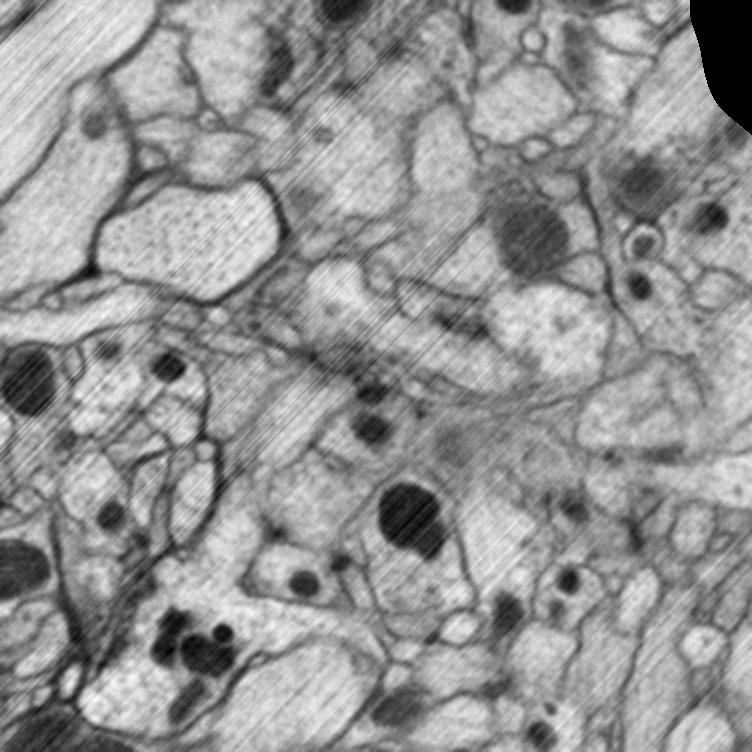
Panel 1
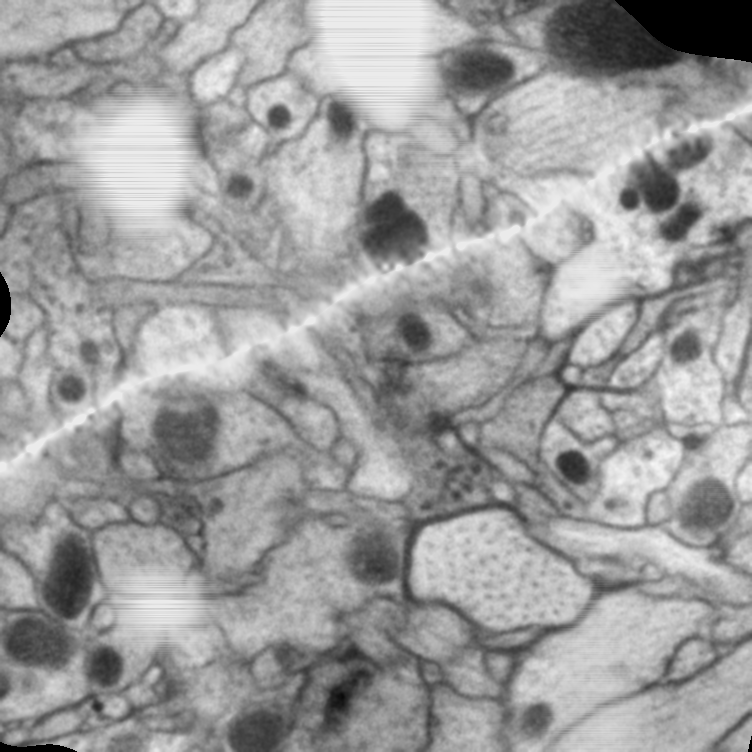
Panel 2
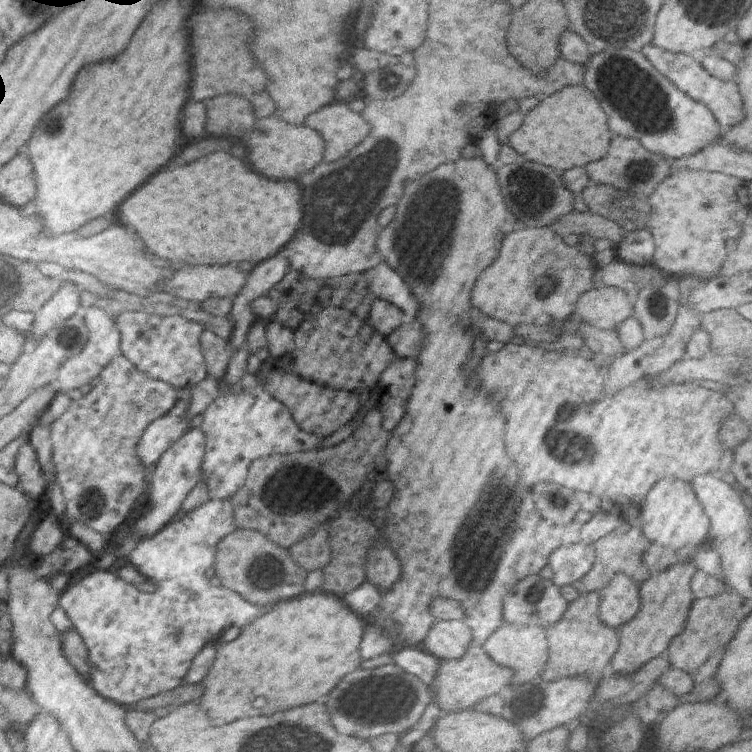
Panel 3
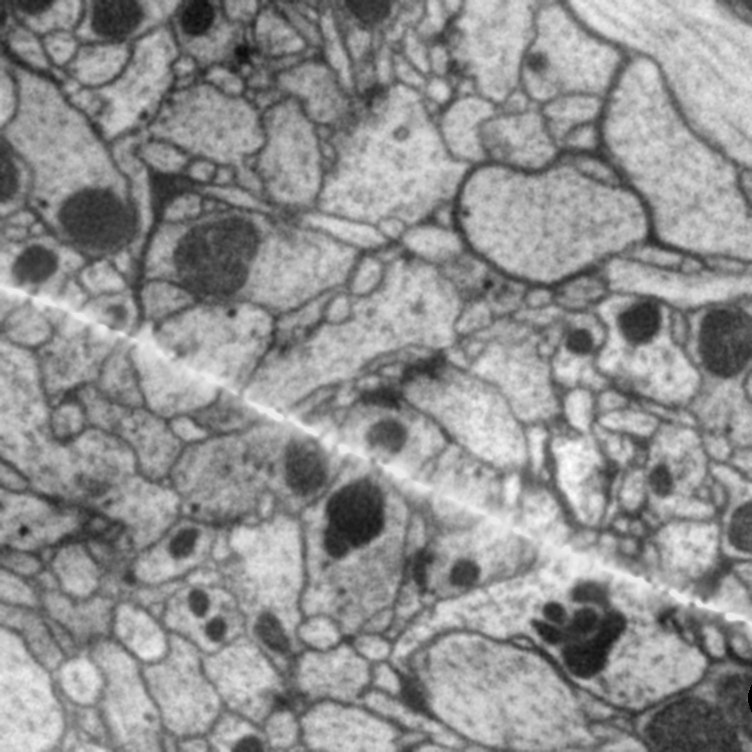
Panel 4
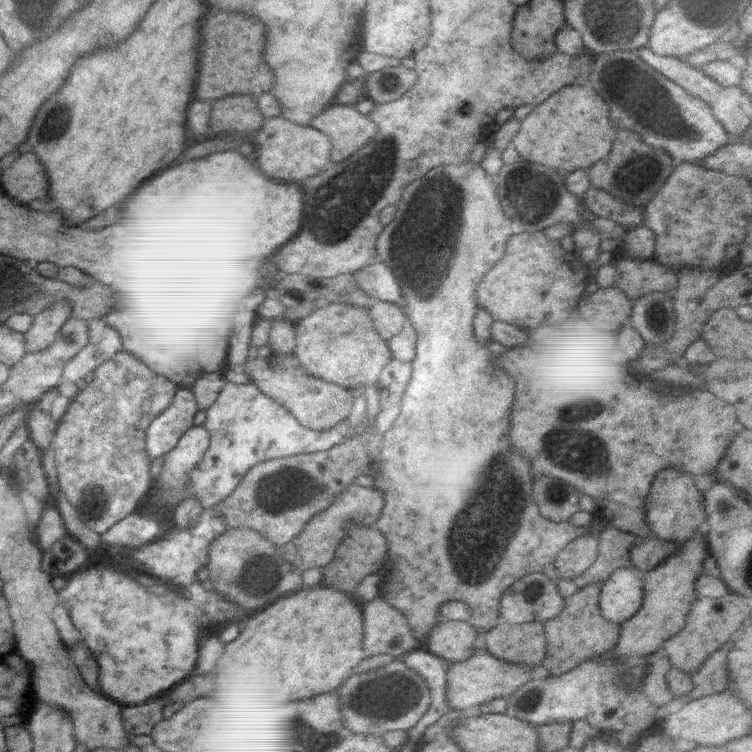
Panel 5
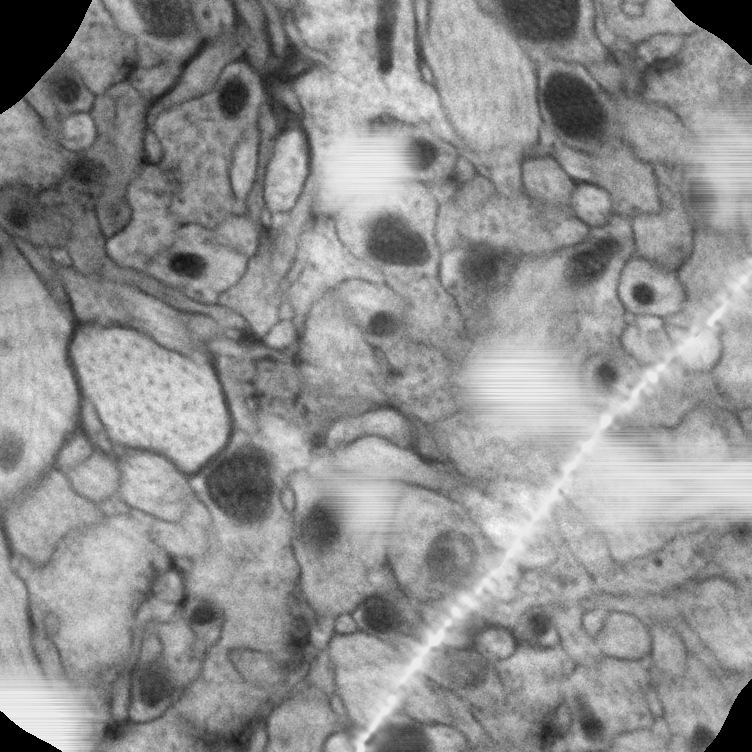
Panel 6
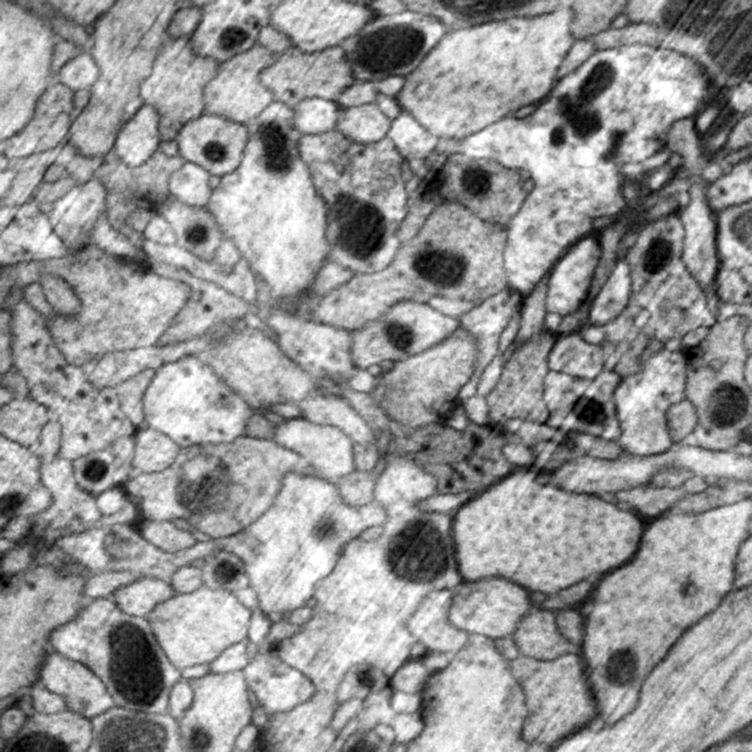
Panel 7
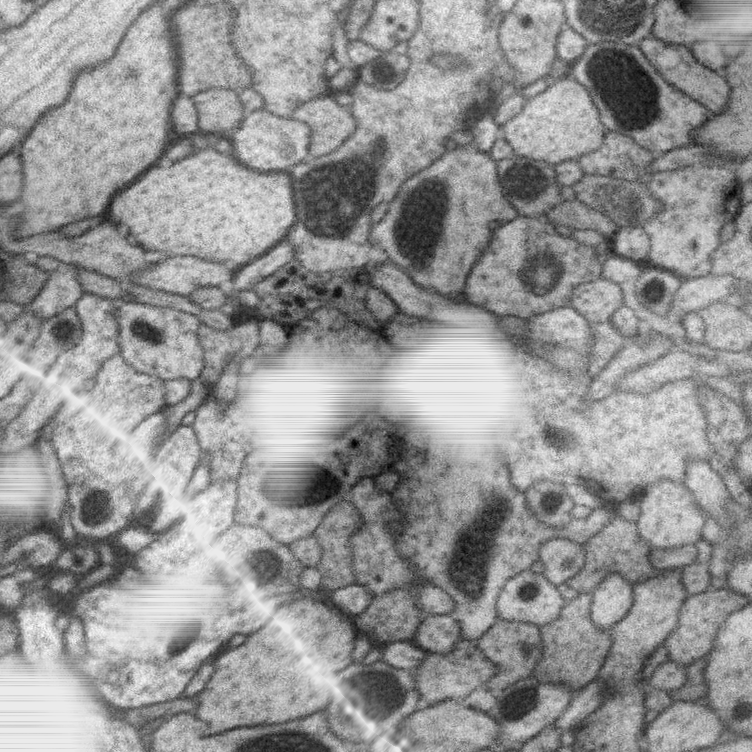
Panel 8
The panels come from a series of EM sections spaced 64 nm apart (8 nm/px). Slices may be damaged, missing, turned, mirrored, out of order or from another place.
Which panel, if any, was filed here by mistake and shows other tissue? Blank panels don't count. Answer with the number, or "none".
none

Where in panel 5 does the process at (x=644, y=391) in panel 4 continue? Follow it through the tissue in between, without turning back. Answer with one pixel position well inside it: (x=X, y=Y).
(x=104, y=343)

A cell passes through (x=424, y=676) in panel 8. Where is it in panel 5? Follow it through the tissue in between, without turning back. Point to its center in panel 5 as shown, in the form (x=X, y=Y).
(x=472, y=683)

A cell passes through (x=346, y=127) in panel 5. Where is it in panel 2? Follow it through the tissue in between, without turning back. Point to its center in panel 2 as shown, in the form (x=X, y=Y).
(x=369, y=629)

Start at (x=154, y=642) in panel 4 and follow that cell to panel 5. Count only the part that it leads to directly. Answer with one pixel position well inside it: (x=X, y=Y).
(x=621, y=596)

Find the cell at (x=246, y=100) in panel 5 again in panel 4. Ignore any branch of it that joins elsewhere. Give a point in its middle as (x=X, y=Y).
(x=566, y=113)

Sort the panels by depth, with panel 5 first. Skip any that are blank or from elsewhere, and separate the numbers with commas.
5, 3, 8, 6, 7, 2, 1, 4

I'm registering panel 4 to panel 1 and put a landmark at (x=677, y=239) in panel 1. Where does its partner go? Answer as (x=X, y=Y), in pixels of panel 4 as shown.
(x=65, y=280)

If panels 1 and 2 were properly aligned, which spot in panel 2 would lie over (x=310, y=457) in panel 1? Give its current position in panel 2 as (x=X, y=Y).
(x=478, y=325)

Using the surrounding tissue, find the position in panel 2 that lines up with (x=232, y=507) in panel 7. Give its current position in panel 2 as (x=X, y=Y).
(x=208, y=453)

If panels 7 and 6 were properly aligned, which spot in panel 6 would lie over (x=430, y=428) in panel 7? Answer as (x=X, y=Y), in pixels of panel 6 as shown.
(x=305, y=378)

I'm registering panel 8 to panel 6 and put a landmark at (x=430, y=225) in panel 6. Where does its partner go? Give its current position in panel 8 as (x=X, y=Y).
(x=319, y=516)

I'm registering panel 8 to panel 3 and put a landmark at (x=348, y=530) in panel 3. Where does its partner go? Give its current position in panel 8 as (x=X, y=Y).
(x=342, y=525)

